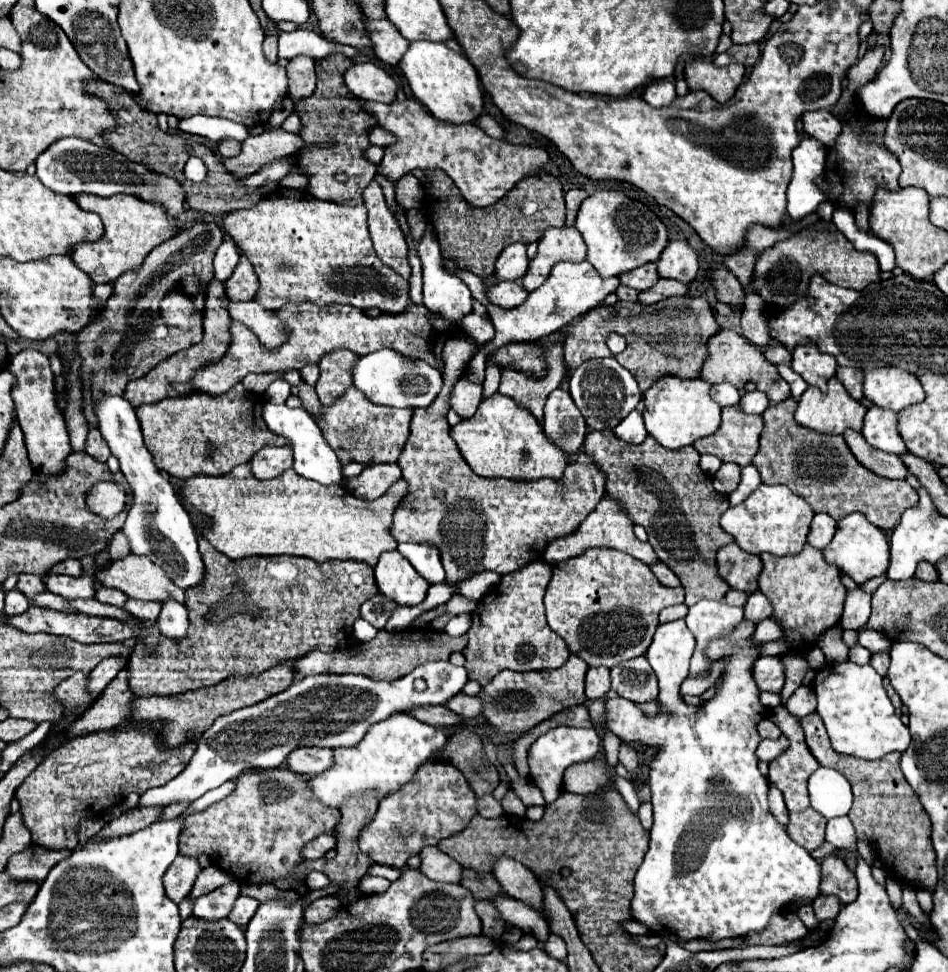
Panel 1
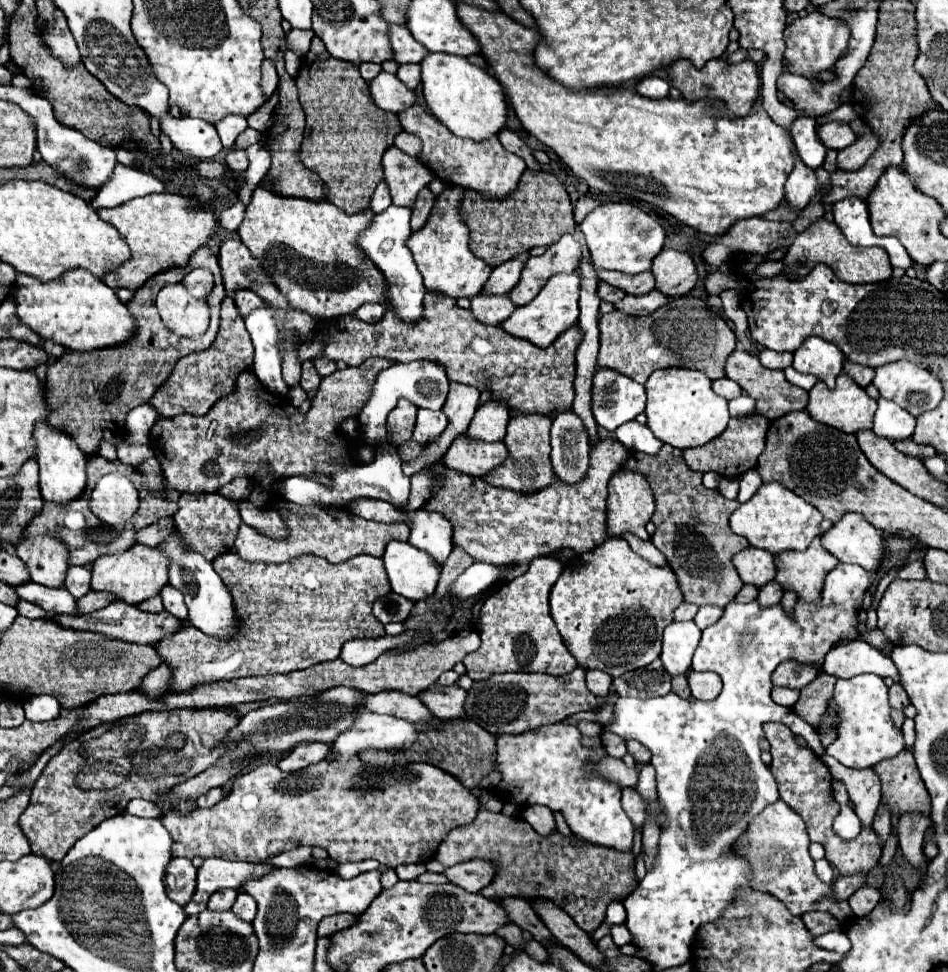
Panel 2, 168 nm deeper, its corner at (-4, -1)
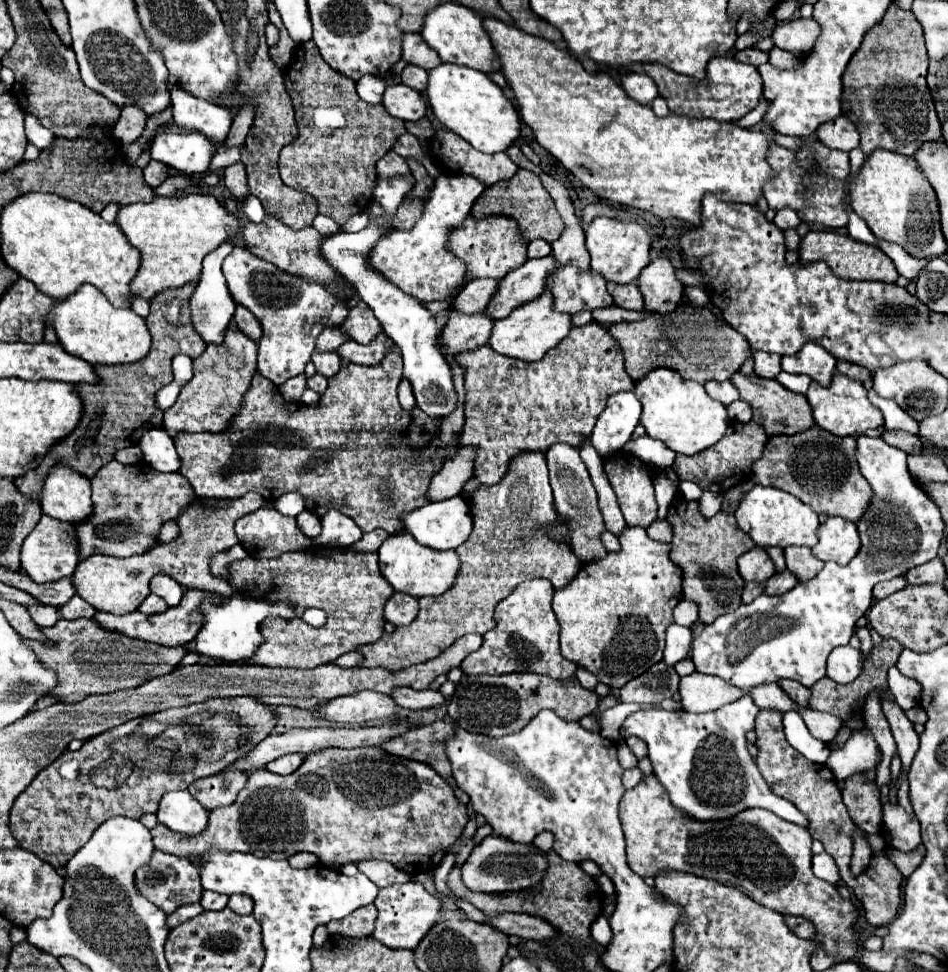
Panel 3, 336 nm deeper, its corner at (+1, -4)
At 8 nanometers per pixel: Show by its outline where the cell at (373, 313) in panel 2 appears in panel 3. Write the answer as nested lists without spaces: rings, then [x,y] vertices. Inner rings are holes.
[[[357,301],[351,307],[349,317],[347,317],[345,325],[341,327],[341,331],[351,335],[357,343],[369,345],[369,341],[381,333],[381,325],[377,323],[377,317],[373,315],[373,311],[369,311],[369,307],[365,307],[365,303]]]

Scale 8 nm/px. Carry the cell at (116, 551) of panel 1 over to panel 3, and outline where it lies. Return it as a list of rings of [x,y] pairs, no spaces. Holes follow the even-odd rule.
[[[167,521],[163,527],[161,527],[161,533],[159,533],[159,541],[161,543],[169,543],[173,539],[177,539],[177,533],[179,533],[179,527],[175,521]]]

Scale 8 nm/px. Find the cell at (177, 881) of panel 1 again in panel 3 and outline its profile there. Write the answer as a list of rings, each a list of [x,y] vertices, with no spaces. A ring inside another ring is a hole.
[[[153,851],[153,857],[149,859],[149,863],[145,863],[145,867],[137,869],[135,883],[137,883],[137,891],[141,891],[141,895],[145,895],[145,899],[153,901],[155,907],[159,907],[167,915],[173,913],[181,905],[197,903],[201,899],[201,893],[203,893],[201,879],[199,879],[199,867],[185,857],[169,855],[163,851]],[[173,893],[179,893],[181,899],[171,899]]]

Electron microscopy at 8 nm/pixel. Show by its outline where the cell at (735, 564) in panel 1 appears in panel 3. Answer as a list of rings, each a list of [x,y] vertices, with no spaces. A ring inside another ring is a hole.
[[[753,547],[739,557],[739,573],[745,581],[767,581],[775,575],[775,565],[771,557],[761,547]]]

